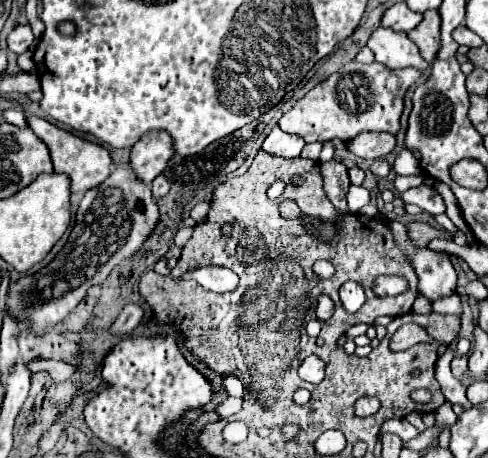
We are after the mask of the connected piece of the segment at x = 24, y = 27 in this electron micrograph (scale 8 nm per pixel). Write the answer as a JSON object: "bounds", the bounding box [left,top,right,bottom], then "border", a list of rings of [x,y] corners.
{"bounds":[8,24,34,54],"border":[[[18,24],[10,34],[8,34],[8,50],[14,54],[26,52],[34,42],[32,28],[28,24]]]}

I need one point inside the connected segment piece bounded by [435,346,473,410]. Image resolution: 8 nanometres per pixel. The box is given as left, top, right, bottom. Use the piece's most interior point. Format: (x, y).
(453, 390)

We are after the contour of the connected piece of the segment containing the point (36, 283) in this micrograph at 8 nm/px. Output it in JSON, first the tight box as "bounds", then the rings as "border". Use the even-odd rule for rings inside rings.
{"bounds":[8,162,158,334],"border":[[[130,162],[116,164],[112,174],[100,186],[86,190],[72,234],[52,264],[34,276],[24,276],[10,284],[8,310],[16,320],[30,318],[32,328],[44,334],[44,328],[64,320],[78,306],[90,286],[102,284],[120,260],[132,256],[132,252],[144,244],[152,234],[156,220],[158,204],[152,198],[150,186],[134,176]]]}

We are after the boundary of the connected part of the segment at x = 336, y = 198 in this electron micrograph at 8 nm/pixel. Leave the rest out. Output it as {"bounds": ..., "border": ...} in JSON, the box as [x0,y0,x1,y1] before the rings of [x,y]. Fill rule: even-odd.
{"bounds":[320,162,350,212],"border":[[[322,162],[320,172],[324,176],[324,190],[334,206],[338,206],[342,212],[348,212],[346,206],[346,192],[350,186],[346,166],[342,162]]]}

